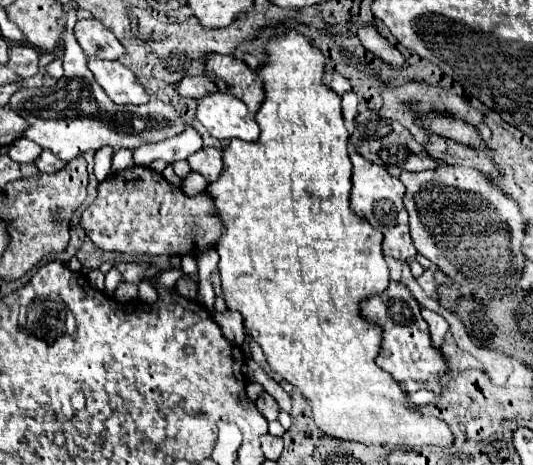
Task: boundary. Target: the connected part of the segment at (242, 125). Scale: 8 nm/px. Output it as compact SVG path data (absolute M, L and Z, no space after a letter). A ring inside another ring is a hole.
M216 91L212 95L204 95L198 101L196 117L212 137L222 141L230 141L234 137L256 141L260 135L260 129L246 105L230 93Z

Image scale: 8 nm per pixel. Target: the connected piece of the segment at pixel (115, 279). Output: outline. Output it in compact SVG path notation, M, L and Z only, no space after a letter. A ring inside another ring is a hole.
M112 267L112 269L106 273L106 285L104 285L104 291L106 291L106 293L114 293L116 287L118 287L122 281L124 281L122 273L120 273L116 267Z

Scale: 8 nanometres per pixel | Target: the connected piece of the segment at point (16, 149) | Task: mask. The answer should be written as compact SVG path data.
M20 137L16 143L10 145L8 155L10 155L14 161L18 161L18 163L32 163L32 161L40 155L40 151L42 151L40 145L32 143L32 141L24 139L24 137Z

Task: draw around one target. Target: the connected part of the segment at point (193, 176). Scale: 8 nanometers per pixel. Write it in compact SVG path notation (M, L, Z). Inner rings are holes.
M190 171L188 177L184 179L184 188L182 190L190 196L194 196L195 193L201 193L206 189L206 181L200 173L194 173Z

